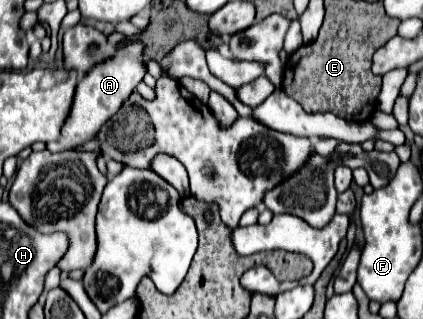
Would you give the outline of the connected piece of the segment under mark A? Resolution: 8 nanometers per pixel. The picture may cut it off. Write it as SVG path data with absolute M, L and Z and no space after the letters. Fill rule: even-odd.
M130 40L116 50L116 56L112 60L108 60L108 64L98 64L92 72L88 72L80 80L80 84L76 86L72 108L62 126L60 138L56 142L46 144L46 148L50 152L76 150L84 142L96 138L96 134L102 130L102 126L122 108L122 104L130 98L134 88L142 82L142 78L144 78L142 50L144 50L144 44L140 40Z

